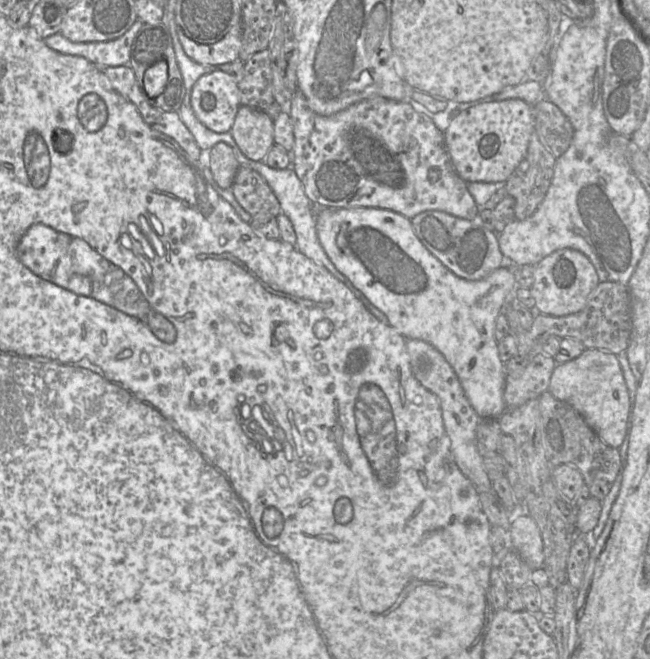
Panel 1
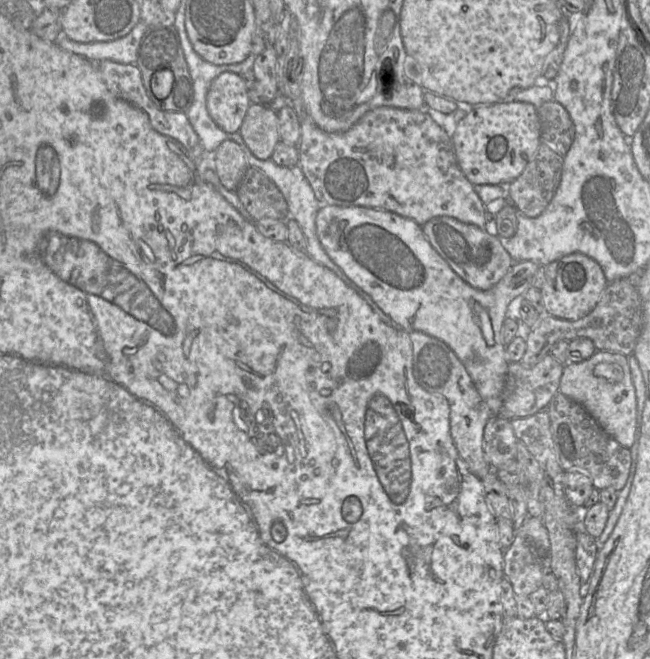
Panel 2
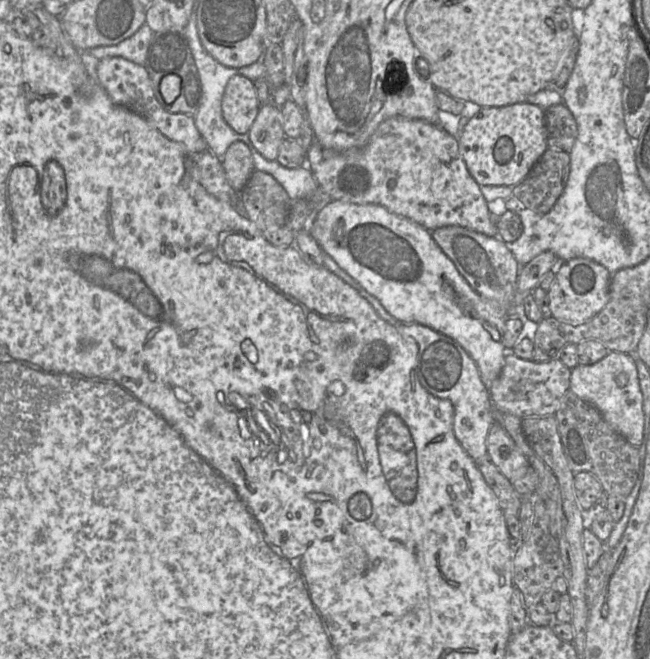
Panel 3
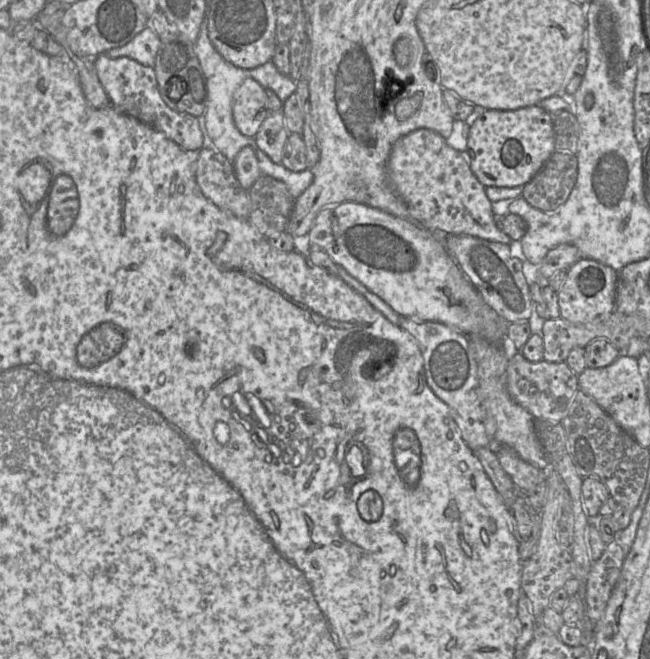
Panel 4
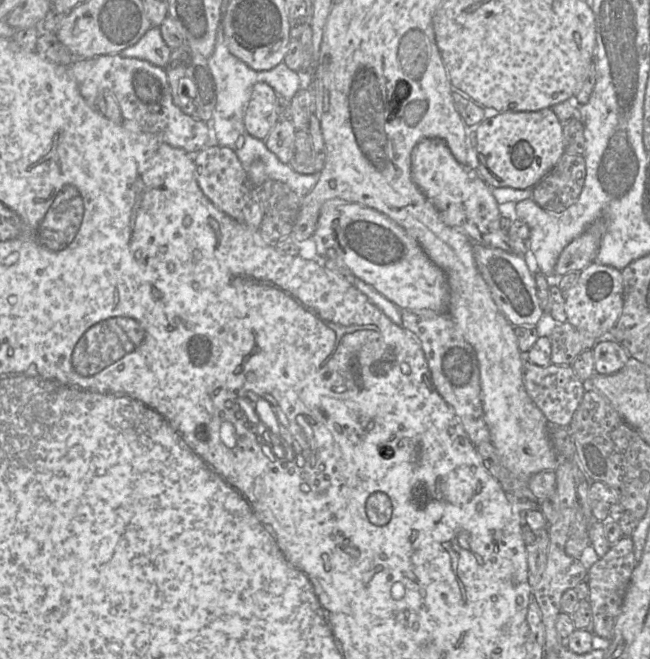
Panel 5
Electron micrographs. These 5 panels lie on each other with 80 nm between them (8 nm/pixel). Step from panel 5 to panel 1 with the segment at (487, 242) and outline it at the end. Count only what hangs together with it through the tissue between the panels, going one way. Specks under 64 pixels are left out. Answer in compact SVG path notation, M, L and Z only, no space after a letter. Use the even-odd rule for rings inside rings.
M297 90L286 112L290 115L294 131L294 146L290 153L292 159L290 167L295 171L304 187L306 196L315 207L384 209L399 213L409 220L425 211L446 212L466 220L474 220L479 215L478 205L469 193L467 183L457 174L449 160L443 133L435 126L428 114L411 101L395 101L375 96L355 103L337 114L322 116L310 108L302 92Z

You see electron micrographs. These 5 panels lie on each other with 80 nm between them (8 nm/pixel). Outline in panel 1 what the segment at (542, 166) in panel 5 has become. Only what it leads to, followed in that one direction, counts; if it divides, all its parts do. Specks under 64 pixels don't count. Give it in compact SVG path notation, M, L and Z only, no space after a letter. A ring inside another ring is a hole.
M507 99L462 110L451 120L443 138L452 166L466 183L505 183L524 158L533 132L533 106L521 99Z

